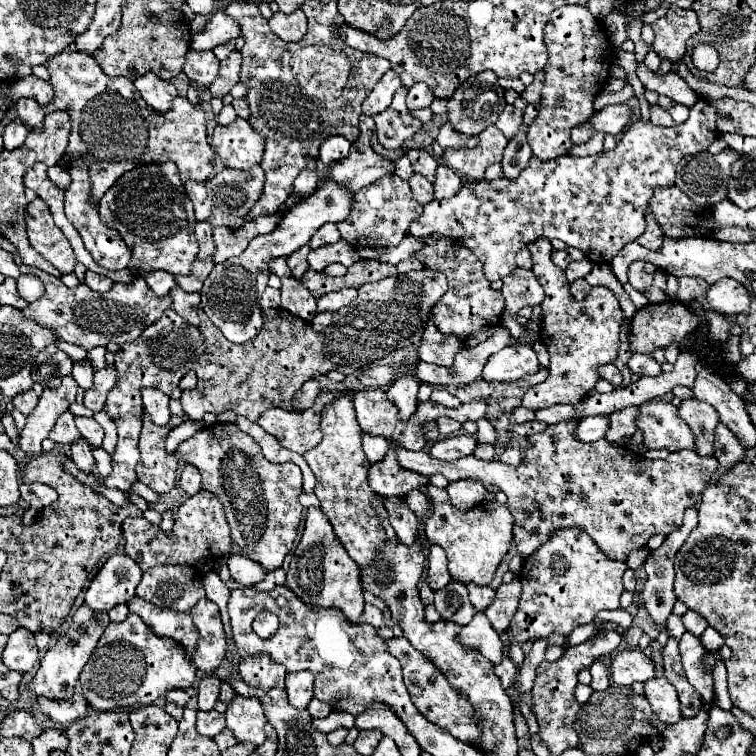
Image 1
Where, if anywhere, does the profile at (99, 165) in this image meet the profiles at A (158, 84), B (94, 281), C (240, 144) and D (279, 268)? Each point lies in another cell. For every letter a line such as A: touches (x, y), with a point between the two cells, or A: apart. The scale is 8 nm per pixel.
A: touches (148, 104)
B: apart
C: touches (212, 147)
D: apart

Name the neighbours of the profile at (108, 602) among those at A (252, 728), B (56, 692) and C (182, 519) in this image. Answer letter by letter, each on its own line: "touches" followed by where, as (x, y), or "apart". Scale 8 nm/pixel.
A: apart
B: touches (95, 610)
C: touches (133, 559)

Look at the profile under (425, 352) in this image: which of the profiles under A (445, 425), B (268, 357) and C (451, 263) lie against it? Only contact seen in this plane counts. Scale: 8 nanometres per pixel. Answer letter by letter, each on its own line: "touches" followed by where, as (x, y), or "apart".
A: apart
B: touches (423, 331)
C: touches (444, 332)

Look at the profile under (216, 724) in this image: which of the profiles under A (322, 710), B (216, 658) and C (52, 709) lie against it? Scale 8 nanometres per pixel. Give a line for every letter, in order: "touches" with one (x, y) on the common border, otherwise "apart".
A: apart
B: apart
C: apart

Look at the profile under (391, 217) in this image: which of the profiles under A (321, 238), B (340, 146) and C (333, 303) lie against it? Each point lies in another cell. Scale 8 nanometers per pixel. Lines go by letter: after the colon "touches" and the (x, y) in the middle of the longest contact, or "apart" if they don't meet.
A: touches (339, 230)
B: apart
C: apart

